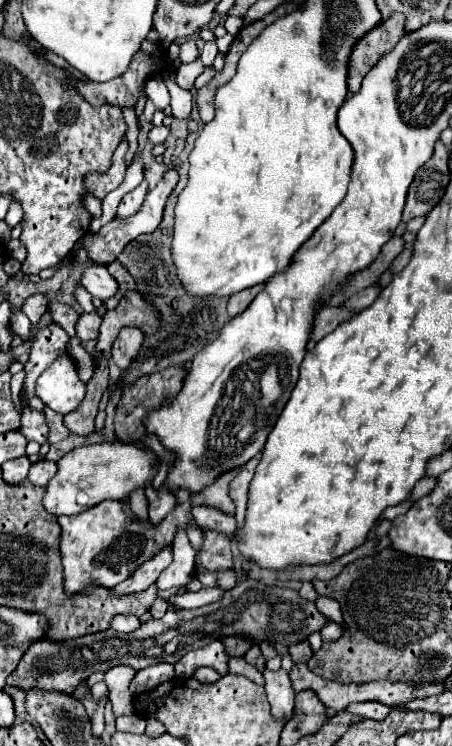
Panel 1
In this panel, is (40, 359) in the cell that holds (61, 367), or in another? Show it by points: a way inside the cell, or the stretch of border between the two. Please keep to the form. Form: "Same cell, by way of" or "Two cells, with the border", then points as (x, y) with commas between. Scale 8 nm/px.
Two cells, with the border (45, 407), (44, 403), (41, 403), (41, 400), (37, 399), (35, 395), (37, 377), (40, 377), (40, 374), (60, 354), (67, 351)

